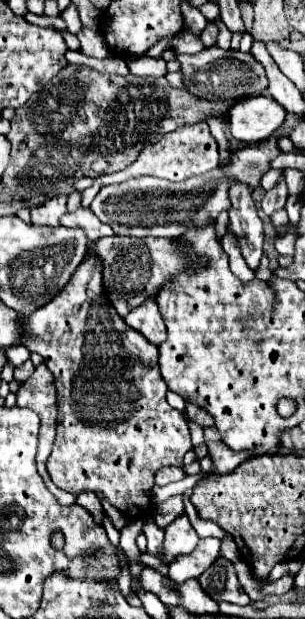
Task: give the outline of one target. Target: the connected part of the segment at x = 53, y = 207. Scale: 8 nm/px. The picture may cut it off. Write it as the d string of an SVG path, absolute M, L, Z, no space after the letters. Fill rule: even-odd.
M55 195L55 197L49 197L43 205L37 205L39 209L43 209L43 223L41 225L47 225L47 227L57 227L59 225L59 219L63 213L67 213L67 195Z

